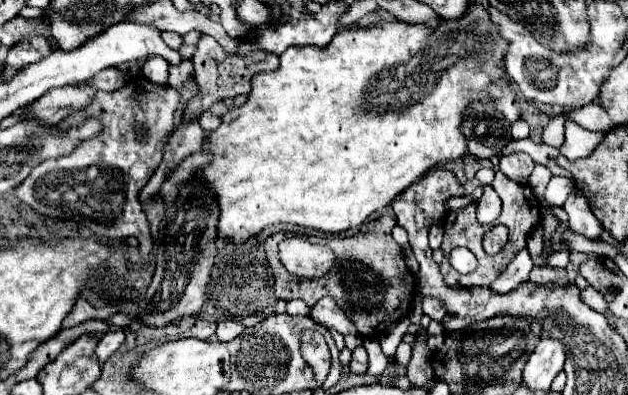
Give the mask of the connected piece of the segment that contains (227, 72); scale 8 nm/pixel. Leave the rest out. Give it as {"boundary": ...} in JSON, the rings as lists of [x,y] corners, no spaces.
{"boundary":[[[203,32],[199,36],[197,50],[193,52],[191,60],[193,60],[193,68],[195,68],[195,82],[199,84],[199,90],[201,90],[201,100],[199,102],[203,102],[205,106],[213,104],[213,102],[219,102],[219,100],[225,100],[225,98],[233,98],[237,94],[249,94],[251,92],[251,78],[257,72],[271,70],[273,66],[279,66],[275,54],[255,52],[255,54],[247,56],[245,60],[235,58],[235,56],[225,56],[219,42],[213,36],[207,36]]]}

